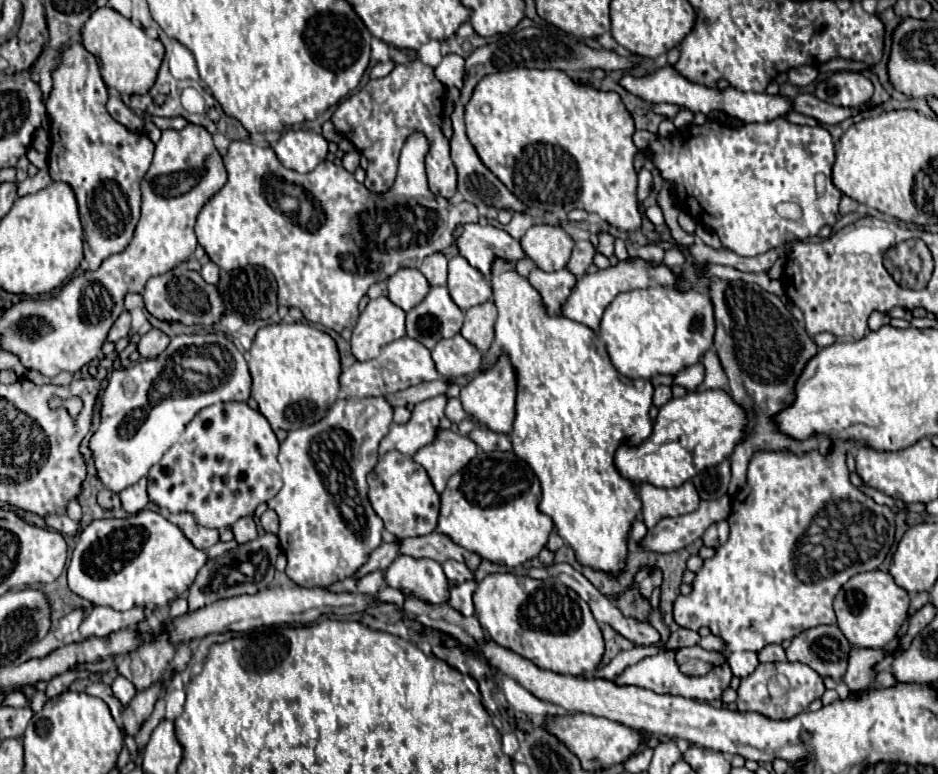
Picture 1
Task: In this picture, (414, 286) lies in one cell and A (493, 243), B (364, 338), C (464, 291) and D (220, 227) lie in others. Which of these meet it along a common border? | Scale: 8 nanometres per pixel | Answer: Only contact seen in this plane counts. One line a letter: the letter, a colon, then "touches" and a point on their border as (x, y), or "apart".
A: apart
B: touches (395, 304)
C: apart
D: touches (400, 268)

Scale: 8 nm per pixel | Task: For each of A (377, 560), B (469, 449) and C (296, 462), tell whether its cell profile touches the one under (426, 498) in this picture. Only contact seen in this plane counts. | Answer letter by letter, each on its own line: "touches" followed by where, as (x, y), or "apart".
A: touches (392, 534)
B: touches (426, 474)
C: touches (369, 499)

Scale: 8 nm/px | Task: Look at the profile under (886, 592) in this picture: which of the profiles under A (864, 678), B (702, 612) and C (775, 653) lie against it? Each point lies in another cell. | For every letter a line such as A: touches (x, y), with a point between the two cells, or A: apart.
A: touches (867, 648)
B: touches (841, 587)
C: apart

